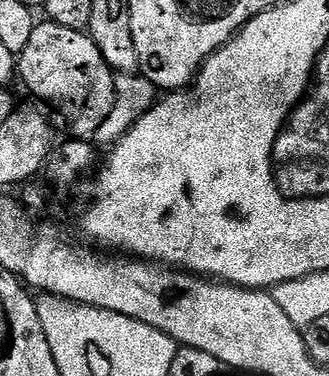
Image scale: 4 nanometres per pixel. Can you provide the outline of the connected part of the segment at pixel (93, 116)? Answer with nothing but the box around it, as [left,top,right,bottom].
[17,22,115,138]

